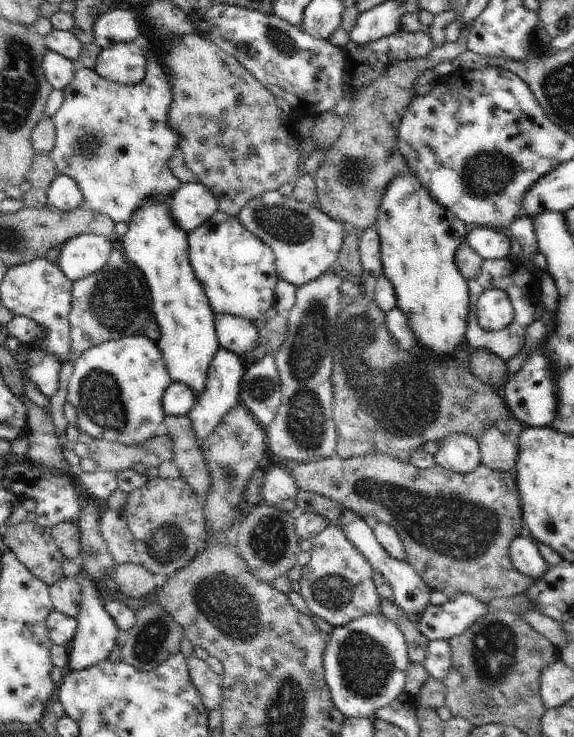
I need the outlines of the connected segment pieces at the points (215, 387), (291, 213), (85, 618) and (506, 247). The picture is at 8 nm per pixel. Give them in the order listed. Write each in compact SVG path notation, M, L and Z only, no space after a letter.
M220 347L214 358L211 360L207 379L205 382L205 391L196 399L192 410L188 416L192 421L194 432L197 436L197 443L201 442L218 426L220 419L239 402L240 381L244 376L247 363L239 357L234 351Z
M278 189L247 202L236 218L242 226L272 248L278 278L297 287L317 279L337 265L344 231L348 227L342 221L329 217L318 207L280 194Z
M80 568L80 573L76 576L82 585L82 602L79 615L77 616L77 629L74 638L68 646L68 664L65 672L76 672L89 669L98 663L105 661L118 643L120 630L112 617L106 612L104 601L99 596L98 586L93 579Z
M478 226L466 236L466 242L484 259L503 259L510 255L511 238L506 231Z

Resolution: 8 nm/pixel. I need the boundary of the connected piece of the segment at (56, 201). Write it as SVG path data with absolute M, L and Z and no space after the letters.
M58 174L45 193L47 206L63 211L78 208L84 200L80 185L68 175Z

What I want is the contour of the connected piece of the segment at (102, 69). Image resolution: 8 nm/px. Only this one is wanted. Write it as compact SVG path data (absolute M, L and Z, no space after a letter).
M141 42L114 43L103 49L93 69L108 82L134 86L146 76L148 54Z

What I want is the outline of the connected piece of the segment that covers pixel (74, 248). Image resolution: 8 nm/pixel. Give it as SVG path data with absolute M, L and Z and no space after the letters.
M94 233L75 236L62 245L57 265L72 282L82 280L108 262L115 243L109 237Z

